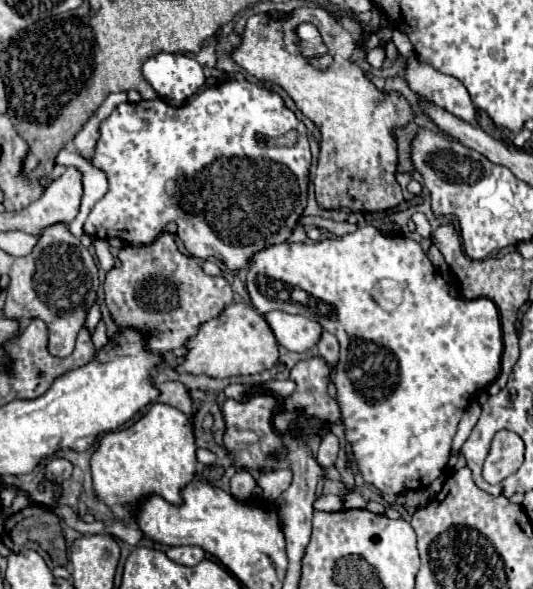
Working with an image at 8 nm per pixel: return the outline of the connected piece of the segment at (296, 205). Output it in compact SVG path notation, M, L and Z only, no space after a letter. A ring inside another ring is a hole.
M246 79L242 81L224 81L218 83L214 87L204 89L202 93L198 93L194 99L190 99L186 105L182 107L170 107L168 103L164 103L162 99L154 99L154 101L140 101L140 103L122 103L114 109L114 113L102 121L100 125L100 141L98 141L98 149L94 155L94 167L98 167L100 171L106 173L108 177L108 193L94 205L94 209L90 211L86 223L84 223L84 231L90 237L96 239L108 239L108 237L120 237L124 243L130 245L148 245L152 243L168 223L176 223L178 225L178 237L182 239L186 251L192 257L198 259L208 259L208 257L216 257L218 261L222 261L230 271L240 271L244 269L250 259L254 257L254 253L262 251L268 245L278 245L288 241L288 237L292 235L294 227L298 225L304 209L306 209L306 193L308 193L308 173L311 165L311 151L308 140L307 129L302 121L286 107L282 95L278 91L260 87L258 83L250 83ZM298 129L300 137L296 141L296 145L286 145L286 135L290 131Z

